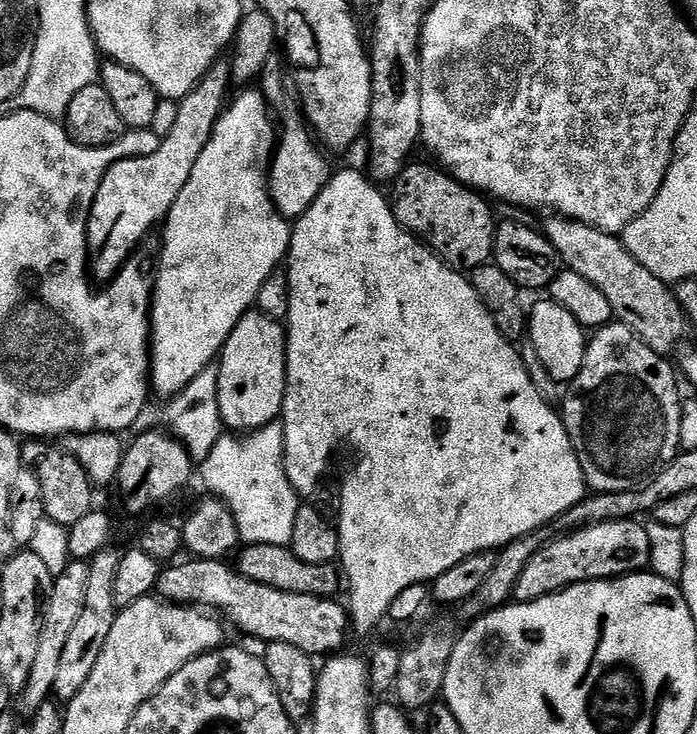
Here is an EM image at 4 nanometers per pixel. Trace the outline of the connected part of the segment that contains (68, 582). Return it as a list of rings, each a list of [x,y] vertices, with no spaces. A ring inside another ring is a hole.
[[[73,560],[62,570],[54,582],[54,594],[50,594],[50,602],[46,606],[46,618],[42,626],[42,638],[38,642],[38,654],[34,658],[34,666],[30,670],[30,678],[22,693],[22,704],[29,710],[35,710],[49,703],[54,686],[54,677],[58,675],[58,662],[62,659],[62,649],[66,646],[70,629],[82,615],[82,606],[86,602],[86,581],[90,578],[88,564],[83,560]]]

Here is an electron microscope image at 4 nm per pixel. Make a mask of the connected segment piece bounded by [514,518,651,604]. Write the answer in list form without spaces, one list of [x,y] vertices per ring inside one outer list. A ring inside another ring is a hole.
[[[639,519],[611,520],[601,524],[590,524],[587,528],[577,528],[576,531],[557,535],[541,546],[538,554],[526,562],[526,570],[516,583],[515,599],[521,604],[529,604],[538,598],[553,596],[564,588],[572,588],[575,584],[585,584],[591,580],[614,580],[617,576],[631,576],[634,572],[645,571],[651,562],[650,539],[647,530]]]

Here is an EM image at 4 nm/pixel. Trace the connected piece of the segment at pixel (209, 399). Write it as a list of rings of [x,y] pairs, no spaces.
[[[210,366],[186,386],[177,396],[169,396],[163,402],[149,402],[145,404],[142,414],[134,422],[130,430],[133,437],[141,436],[147,432],[166,432],[176,437],[186,446],[193,462],[205,460],[214,450],[214,446],[225,435],[226,429],[222,422],[222,414],[218,410],[218,374],[219,367]]]

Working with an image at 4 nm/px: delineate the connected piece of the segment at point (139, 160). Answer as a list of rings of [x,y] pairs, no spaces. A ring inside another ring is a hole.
[[[221,58],[206,70],[194,90],[179,101],[174,130],[161,139],[154,154],[126,158],[106,170],[88,219],[88,267],[97,281],[107,282],[116,277],[120,267],[143,245],[140,243],[144,236],[167,221],[174,202],[178,202],[178,194],[182,194],[190,179],[194,162],[198,162],[198,154],[202,154],[206,142],[210,142],[210,134],[214,134],[214,126],[230,100],[228,88],[232,87],[231,63]]]

